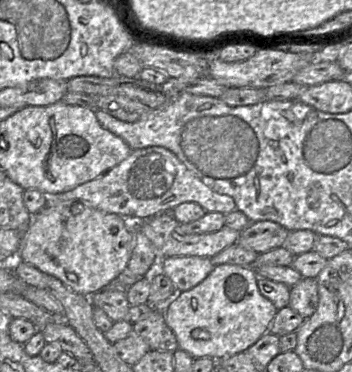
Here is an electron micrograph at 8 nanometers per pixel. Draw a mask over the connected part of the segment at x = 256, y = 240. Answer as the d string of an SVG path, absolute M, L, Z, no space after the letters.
M272 221L251 222L238 237L237 244L257 254L281 247L289 232L286 228Z

